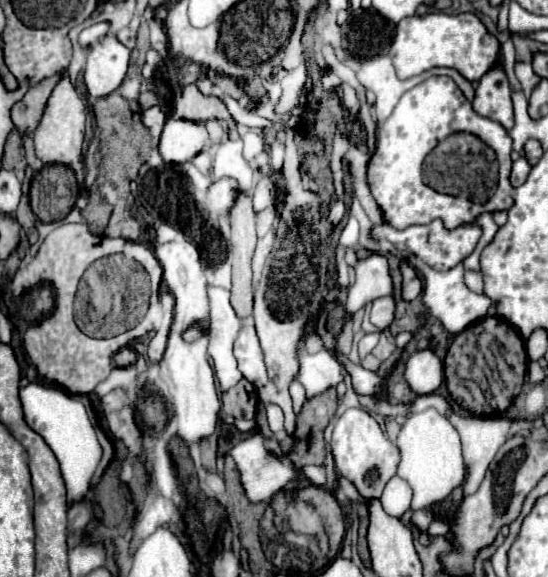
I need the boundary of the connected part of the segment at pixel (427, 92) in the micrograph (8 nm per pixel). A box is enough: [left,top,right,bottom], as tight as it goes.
[367,76,513,230]

